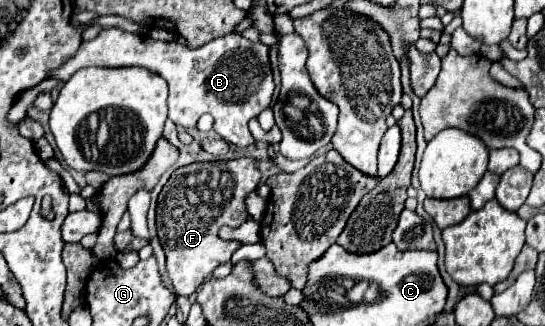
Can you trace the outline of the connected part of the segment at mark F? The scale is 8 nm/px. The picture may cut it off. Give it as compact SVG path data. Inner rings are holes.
M248 157L216 163L192 163L172 173L158 195L156 227L166 253L166 273L176 289L176 295L190 297L218 265L230 261L232 253L240 245L222 241L218 237L218 229L222 225L240 227L248 219L244 199L258 187L258 181L260 171L256 161Z

